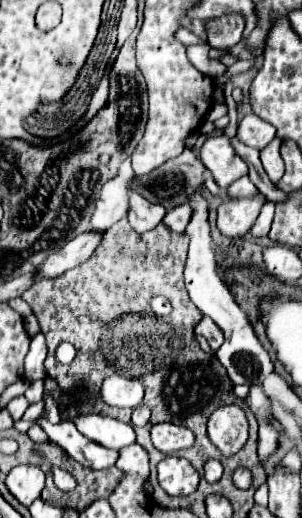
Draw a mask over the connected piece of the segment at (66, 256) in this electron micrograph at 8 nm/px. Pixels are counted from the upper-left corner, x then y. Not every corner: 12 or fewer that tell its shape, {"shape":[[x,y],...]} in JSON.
{"shape":[[85,231],[39,267],[41,277],[57,277],[87,261],[103,239]]}

